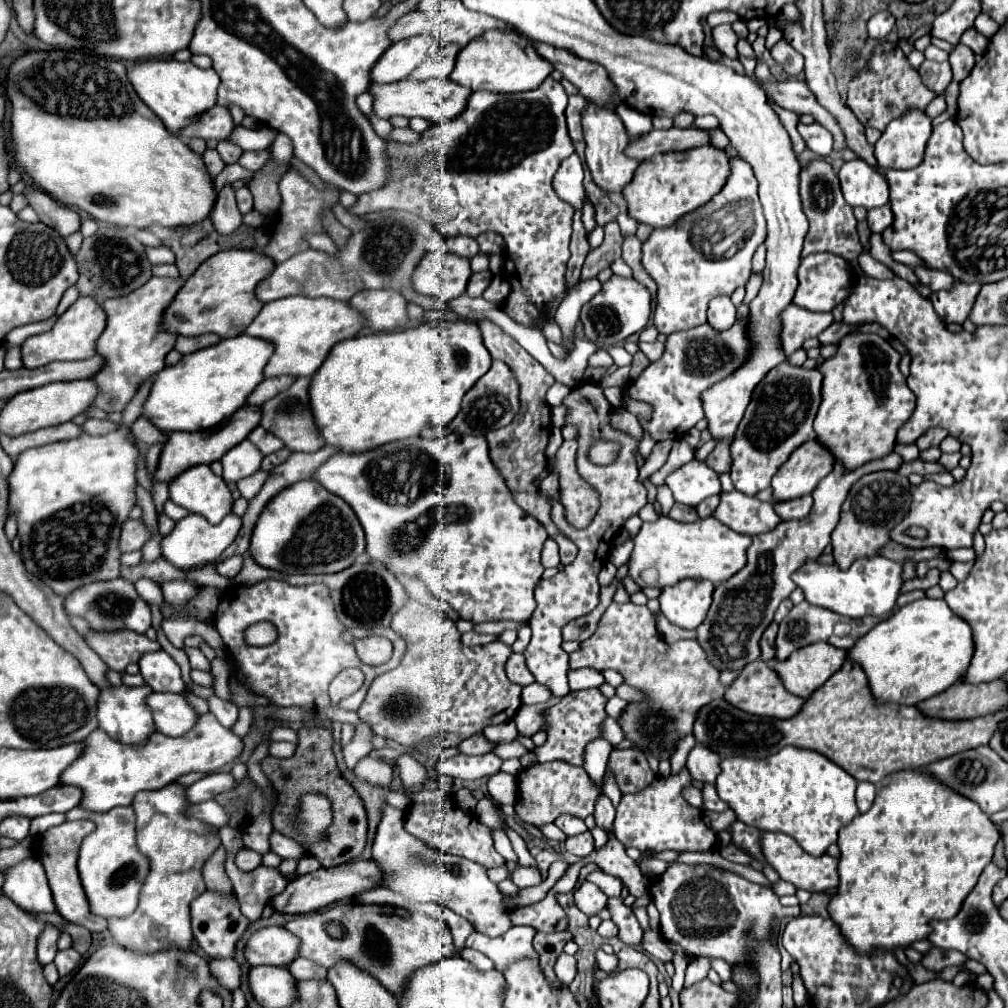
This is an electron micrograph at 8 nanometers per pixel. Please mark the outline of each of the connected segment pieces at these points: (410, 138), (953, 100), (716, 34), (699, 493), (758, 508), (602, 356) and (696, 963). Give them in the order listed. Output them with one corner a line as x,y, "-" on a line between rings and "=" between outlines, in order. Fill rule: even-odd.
409,127
407,129
393,129
391,139
399,141
399,143
415,143
415,139
419,139
419,133
=
951,81
943,95
945,95
945,101
947,101
947,109
945,109
945,113
941,113
941,115
937,115
933,119
933,125
955,117
955,113
957,113
957,97
959,97
959,81
=
717,25
717,27
713,27
713,43
715,43
715,47
725,57
729,57
729,59
737,59
739,57
737,55
737,49
735,49
737,35
731,29
731,25
=
691,461
679,467
665,479
665,483
673,491
675,501
689,507
697,507
701,501
719,495
721,491
719,475
701,461
=
731,491
721,495
721,503
715,515
721,523
731,527
743,535
761,535
771,531
781,523
779,515
775,515
771,503
763,503
755,497
743,495
739,491
=
603,349
589,357
589,367
609,367
609,365
613,365
613,359
=
697,957
689,963
687,971
685,971
685,983
683,989
689,989
691,985
695,985
699,979
705,979
709,971
709,961
705,957

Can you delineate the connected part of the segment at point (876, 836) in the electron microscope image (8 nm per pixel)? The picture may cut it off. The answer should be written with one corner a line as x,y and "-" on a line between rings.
927,771
891,773
889,781
879,787
873,807
867,813
859,813
847,827
843,827
839,831
839,843
837,845
841,849
841,861
839,861
839,879
841,881
839,881
839,893
829,903
831,919
841,927
841,933
845,935
847,943
853,945
859,953
869,953
875,947
885,949
885,951
893,951
897,947
905,949
913,941
925,939
929,935
931,927
927,927
927,923
931,919
949,919
959,911
963,899
975,887
981,871
991,863
993,849
995,849
999,839
1001,839
1001,835
999,835
997,825
979,809
977,803
971,803
971,799
963,799
963,795
955,795
955,791
951,791
949,787
943,787
943,783
935,783
935,779
931,779
931,775
927,775

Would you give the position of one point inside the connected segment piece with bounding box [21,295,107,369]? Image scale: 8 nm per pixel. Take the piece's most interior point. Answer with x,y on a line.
73,337

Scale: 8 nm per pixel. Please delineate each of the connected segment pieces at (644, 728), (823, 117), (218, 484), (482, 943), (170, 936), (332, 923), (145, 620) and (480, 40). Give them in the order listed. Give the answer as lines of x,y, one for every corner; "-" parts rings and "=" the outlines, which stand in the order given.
631,601
627,603
611,603
607,611
603,613
597,631
581,643
581,649
569,655
569,667
593,667
593,669
615,669
621,673
627,685
639,689
643,693
643,699
629,703
623,713
617,717
619,727
625,733
625,739
633,743
635,749
647,751
649,755
657,759
667,759
673,755
677,749
679,739
687,737
691,733
691,727
695,723
695,715
699,715
699,707
705,707
707,703
723,697
725,689
719,683
719,671
711,667
707,661
703,649
699,647
697,641
687,639
687,641
677,641
673,645
663,643
661,635
655,629
655,621
651,611
645,605
635,605
=
787,79
787,81
779,81
775,85
765,83
763,89
769,93
769,97
779,105
785,107
797,115
805,115
811,113
815,117
815,121
819,121
823,127
827,127
833,137
835,137
835,149
843,149
845,147
845,137
841,127
837,125
837,121
817,103
815,95
811,95
809,87
803,81
797,79
=
195,465
169,483
169,497
191,513
205,515
209,523
219,523
233,509
227,483
209,465
=
511,927
503,937
487,937
483,933
471,933
467,947
473,947
485,953
497,971
505,971
517,959
539,959
537,951
531,945
531,939
537,931
533,927
=
169,783
163,789
157,791
139,791
133,801
133,809
137,813
137,847
143,855
149,857
151,861
151,871
147,881
143,883
141,895
139,895
139,905
137,909
123,919
111,919
109,921
109,931
113,939
129,949
139,949
143,953
155,953
161,949
189,949
191,943
191,917
189,917
189,905
193,899
197,899
203,891
207,891
203,883
203,863
219,849
221,837
217,831
211,831
207,823
199,823
199,819
187,819
183,811
187,811
191,803
187,803
185,795
185,785
181,783
=
333,903
323,911
299,915
285,925
301,939
299,955
323,967
333,967
339,959
355,963
361,971
379,979
387,991
401,995
413,971
437,963
453,955
451,931
445,921
425,915
409,915
403,907
393,905
363,905
363,903
=
119,577
113,581
103,581
103,583
89,583
79,589
75,589
71,595
65,599
65,609
73,615
81,615
89,627
97,631
115,631
123,629
123,625
131,631
145,633
151,627
151,611
149,605
137,595
135,587
131,581
=
487,31
467,43
455,61
451,71
451,81
471,89
471,91
495,91
495,93
519,93
531,91
541,85
541,81
553,71
553,67
529,47
529,43
515,35
515,31

